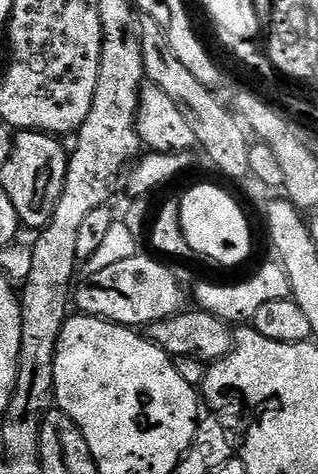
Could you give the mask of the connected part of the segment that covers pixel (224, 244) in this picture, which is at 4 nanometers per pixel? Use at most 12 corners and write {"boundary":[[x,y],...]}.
{"boundary":[[214,184],[180,196],[195,257],[234,268],[250,256],[246,212]]}

